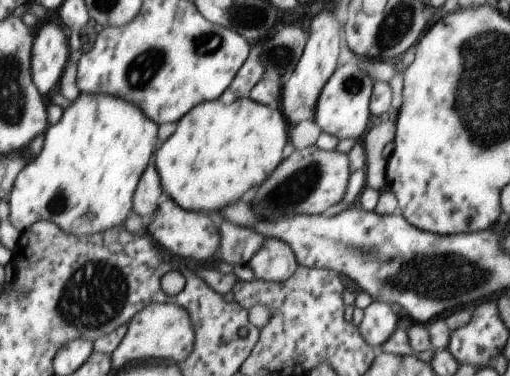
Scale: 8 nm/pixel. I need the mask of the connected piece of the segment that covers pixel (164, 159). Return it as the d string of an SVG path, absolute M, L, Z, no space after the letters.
M248 97L236 99L230 105L224 104L222 100L200 104L197 108L194 108L193 111L184 118L184 120L180 120L178 126L179 128L177 129L177 132L161 146L158 152L156 152L155 160L157 167L159 168L159 174L161 175L161 182L163 183L165 192L169 194L171 199L180 205L181 208L191 212L204 212L216 216L220 214L221 211L224 211L229 205L240 203L242 200L242 194L252 188L252 186L263 184L284 160L283 149L288 139L288 123L286 116L282 116L278 110L269 108L268 105L259 104L257 101L252 101Z

